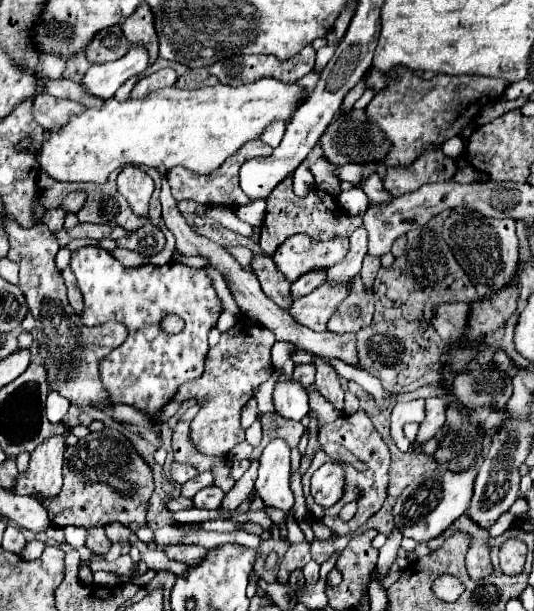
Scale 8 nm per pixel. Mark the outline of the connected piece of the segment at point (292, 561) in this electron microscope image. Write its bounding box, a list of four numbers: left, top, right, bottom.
[278,542,310,584]

